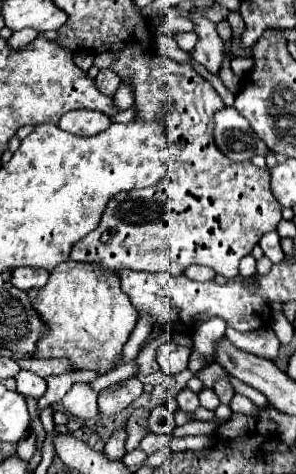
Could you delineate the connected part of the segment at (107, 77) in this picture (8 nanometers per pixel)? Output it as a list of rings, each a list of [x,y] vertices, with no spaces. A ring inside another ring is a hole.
[[[107,68],[107,70],[99,70],[99,74],[97,74],[97,78],[95,78],[97,88],[99,88],[101,92],[105,92],[107,96],[113,96],[113,94],[115,94],[119,82],[121,82],[119,76],[115,76],[115,72],[113,72],[111,68]]]

